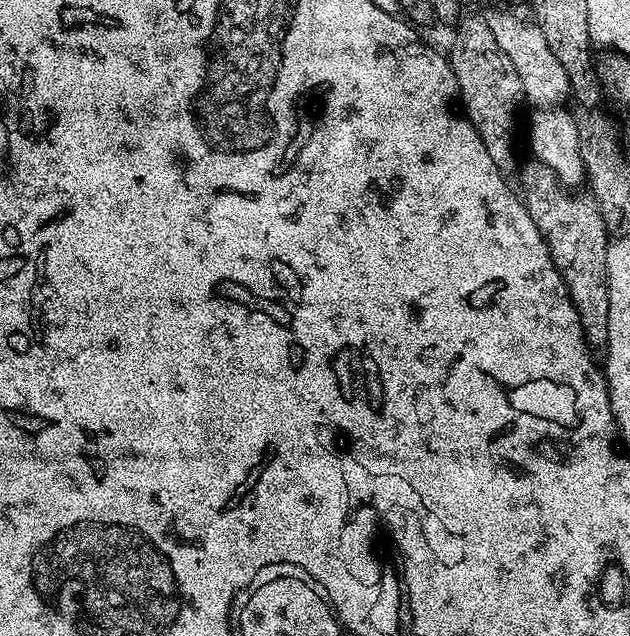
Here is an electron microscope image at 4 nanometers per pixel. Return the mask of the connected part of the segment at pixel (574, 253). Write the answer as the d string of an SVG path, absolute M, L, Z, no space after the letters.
M528 160L518 170L522 201L530 212L530 220L544 237L550 256L572 297L574 308L584 329L584 339L589 347L607 347L608 344L608 281L606 280L606 252L610 241L610 227L604 223L600 206L591 193L576 194L575 189L566 187L546 164Z

